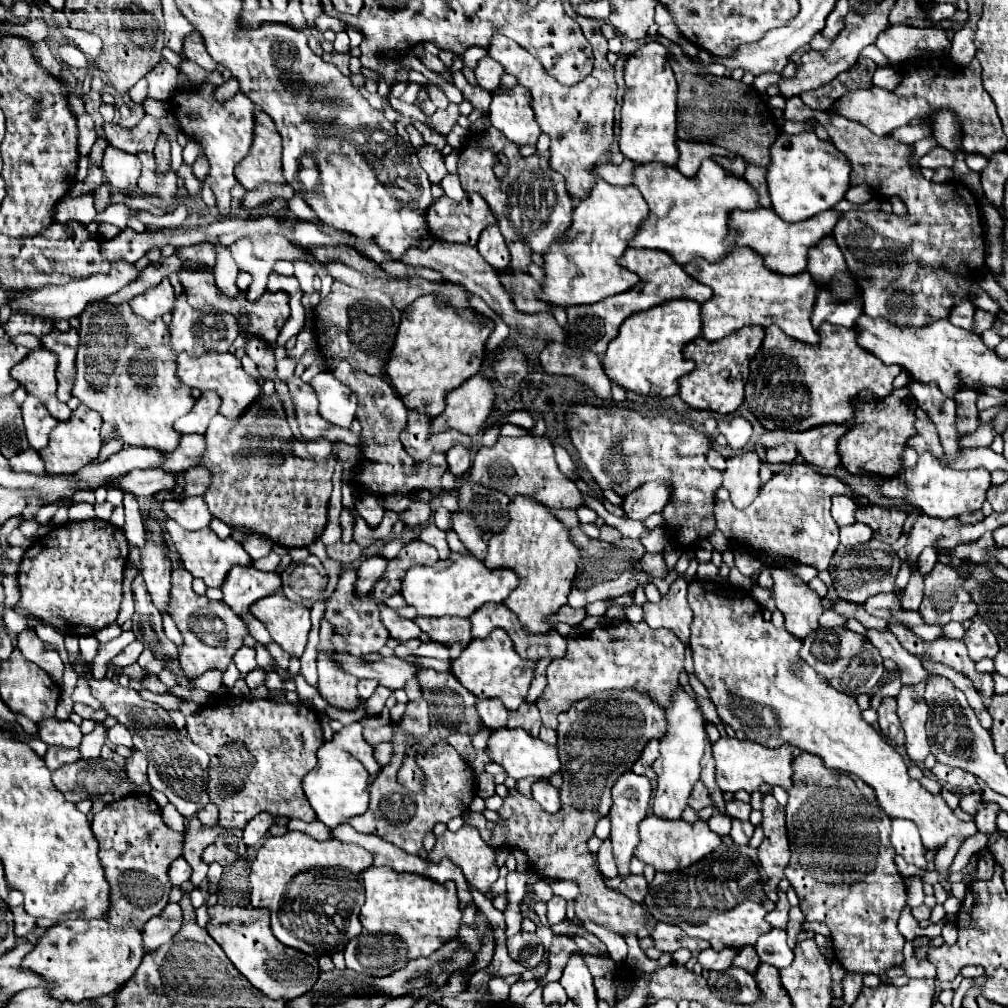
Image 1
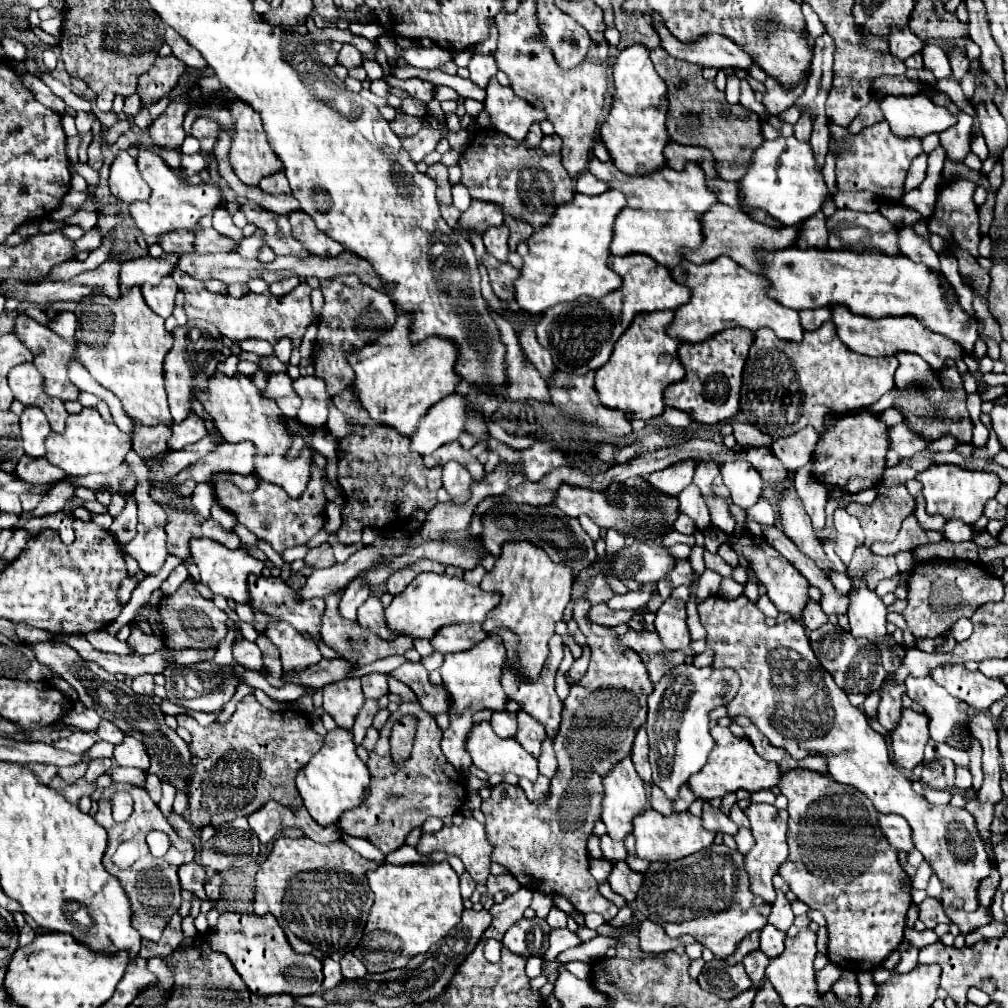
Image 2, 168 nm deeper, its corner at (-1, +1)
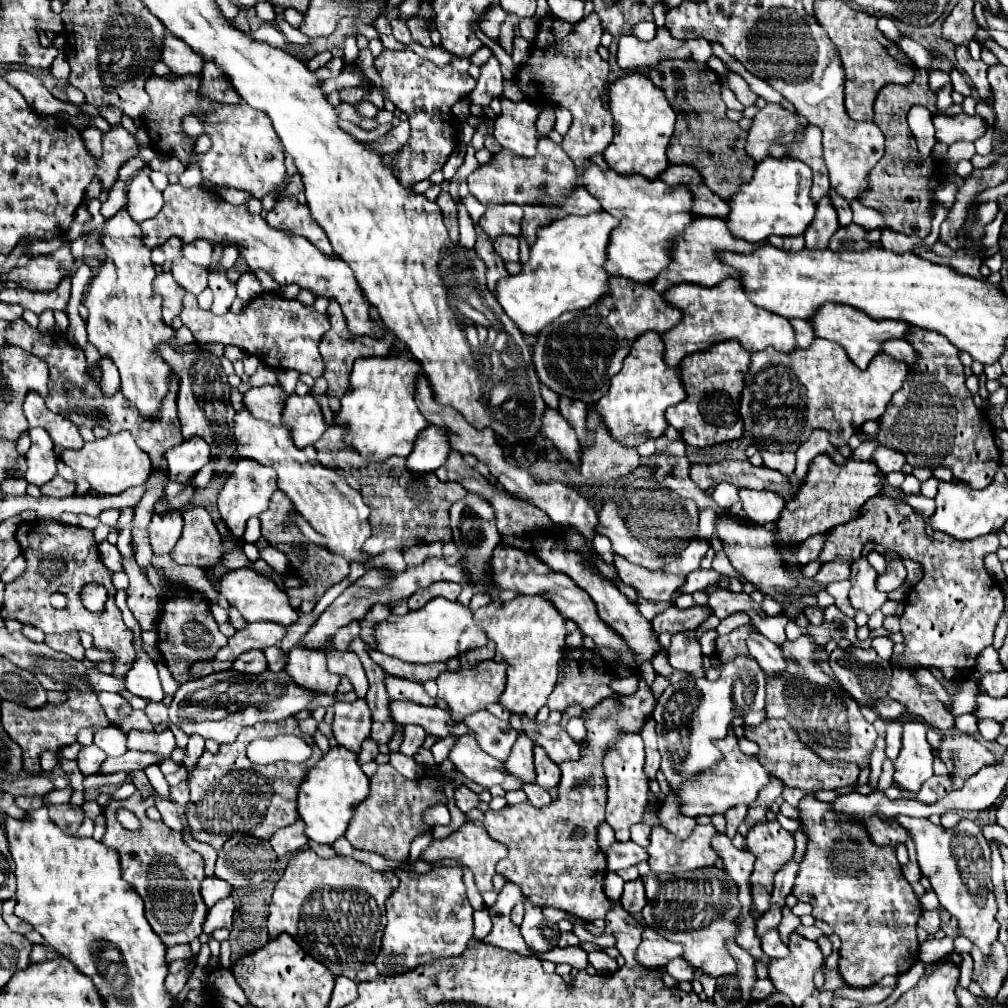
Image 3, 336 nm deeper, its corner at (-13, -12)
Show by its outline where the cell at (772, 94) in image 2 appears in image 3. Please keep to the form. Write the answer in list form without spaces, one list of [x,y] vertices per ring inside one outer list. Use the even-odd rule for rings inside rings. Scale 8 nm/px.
[[[768,103],[764,109],[756,113],[752,119],[752,127],[748,131],[746,153],[756,161],[762,161],[770,155],[770,147],[778,141],[780,135],[794,133],[800,127],[796,115],[784,109],[778,103]]]

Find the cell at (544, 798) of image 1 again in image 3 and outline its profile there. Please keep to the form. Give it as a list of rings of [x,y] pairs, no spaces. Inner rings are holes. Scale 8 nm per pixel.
[[[530,783],[530,785],[524,785],[522,787],[524,791],[526,791],[526,795],[528,795],[528,801],[534,805],[534,807],[544,807],[544,805],[548,805],[550,801],[552,801],[552,797],[550,797],[550,793],[544,789],[544,787],[540,787],[540,785],[536,785],[536,783]]]

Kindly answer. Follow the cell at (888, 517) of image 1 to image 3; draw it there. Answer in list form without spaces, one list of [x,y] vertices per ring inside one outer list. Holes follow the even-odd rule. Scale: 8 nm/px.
[[[886,495],[870,497],[862,507],[860,517],[844,525],[836,525],[836,529],[828,533],[820,561],[832,561],[834,555],[844,555],[848,561],[854,561],[862,553],[866,539],[874,539],[880,547],[900,555],[902,559],[914,559],[922,565],[924,577],[910,589],[904,615],[900,617],[906,649],[902,663],[896,659],[892,665],[894,677],[888,695],[894,701],[900,701],[908,713],[922,717],[928,725],[948,729],[954,725],[952,715],[944,711],[944,705],[922,701],[916,679],[902,665],[908,663],[912,667],[938,667],[944,677],[958,681],[966,679],[974,671],[976,657],[986,645],[992,643],[994,627],[1004,609],[1004,593],[998,581],[984,567],[984,555],[998,549],[998,531],[972,541],[956,541],[944,533],[934,533],[928,537],[925,529],[924,519],[910,505],[894,503]]]

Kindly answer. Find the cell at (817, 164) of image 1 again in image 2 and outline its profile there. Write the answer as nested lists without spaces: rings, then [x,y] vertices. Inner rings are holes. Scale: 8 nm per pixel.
[[[780,136],[776,140],[764,140],[752,154],[750,166],[744,178],[738,182],[740,206],[760,208],[784,226],[796,226],[814,212],[820,212],[828,188],[822,172],[816,170],[812,148],[808,142],[800,142],[794,136]]]

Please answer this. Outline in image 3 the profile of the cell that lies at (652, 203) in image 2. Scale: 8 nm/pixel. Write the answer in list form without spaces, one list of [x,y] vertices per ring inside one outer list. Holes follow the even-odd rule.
[[[590,163],[584,169],[582,185],[602,203],[602,209],[620,217],[620,225],[612,231],[608,245],[608,261],[604,269],[610,275],[622,275],[634,281],[652,281],[672,263],[670,251],[676,237],[696,219],[692,213],[694,193],[686,185],[668,187],[664,181],[648,181],[640,175],[620,175],[612,169],[604,171]]]

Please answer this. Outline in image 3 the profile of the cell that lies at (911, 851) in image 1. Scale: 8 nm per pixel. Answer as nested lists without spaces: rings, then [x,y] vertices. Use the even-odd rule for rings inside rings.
[[[868,817],[866,821],[868,833],[876,845],[892,845],[896,847],[898,843],[906,843],[908,831],[900,827],[896,821],[882,821],[880,817]]]

